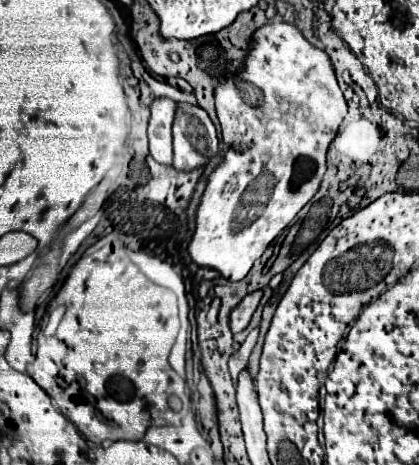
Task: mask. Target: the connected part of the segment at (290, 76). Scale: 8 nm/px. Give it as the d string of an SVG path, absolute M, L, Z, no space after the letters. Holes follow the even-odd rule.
M266 23L264 27L258 27L254 33L252 33L252 41L248 45L248 53L244 57L244 67L242 69L234 69L230 71L230 75L220 81L216 87L214 87L214 103L216 103L216 115L218 115L218 121L220 121L220 127L222 127L222 141L228 145L228 151L224 153L224 159L222 163L210 173L208 177L208 183L206 183L206 189L202 193L202 199L198 203L198 209L196 209L196 231L188 243L188 253L192 257L192 261L198 265L198 267L204 267L204 269L214 269L218 271L226 281L240 281L248 275L248 271L252 269L254 261L262 257L262 253L266 251L266 247L294 221L294 217L298 215L298 211L316 195L316 191L320 189L320 183L322 183L322 177L326 173L326 151L328 151L328 145L332 143L336 131L338 131L338 125L342 123L344 115L346 115L346 99L338 87L338 81L336 81L336 73L334 73L334 65L330 61L330 57L314 47L312 43L308 43L304 39L304 35L300 33L300 29L292 23ZM256 181L258 185L258 207L242 207L242 195L244 191Z

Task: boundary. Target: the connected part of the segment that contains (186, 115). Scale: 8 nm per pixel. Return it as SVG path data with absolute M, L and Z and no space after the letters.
M176 103L172 147L172 165L178 171L192 171L196 167L204 167L204 163L218 155L216 127L212 125L208 113L202 107L190 103Z

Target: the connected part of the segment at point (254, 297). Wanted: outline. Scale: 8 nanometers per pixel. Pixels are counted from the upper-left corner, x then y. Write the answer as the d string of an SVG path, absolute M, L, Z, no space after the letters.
M254 291L234 307L234 311L230 313L230 331L232 333L240 333L248 327L252 313L256 311L256 307L260 303L260 297L262 297L262 291Z

